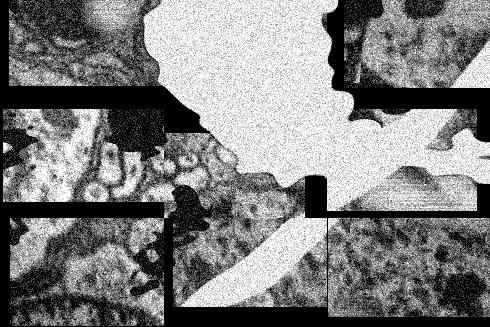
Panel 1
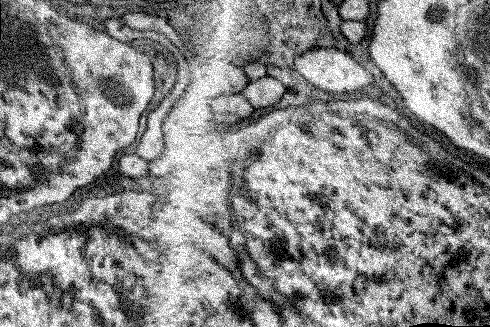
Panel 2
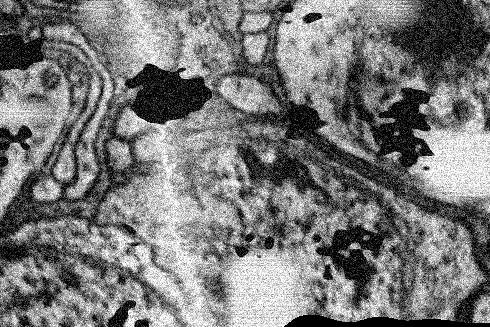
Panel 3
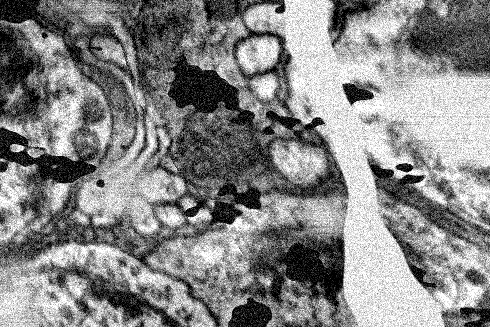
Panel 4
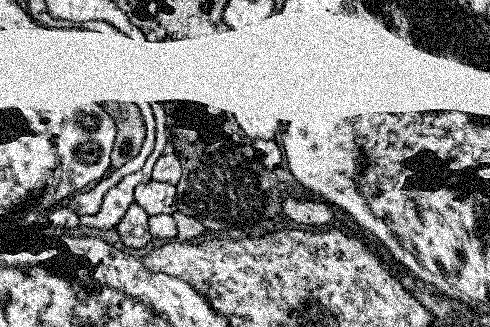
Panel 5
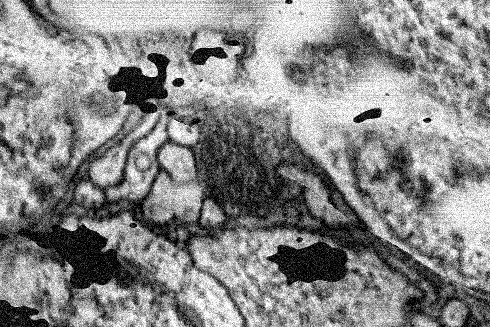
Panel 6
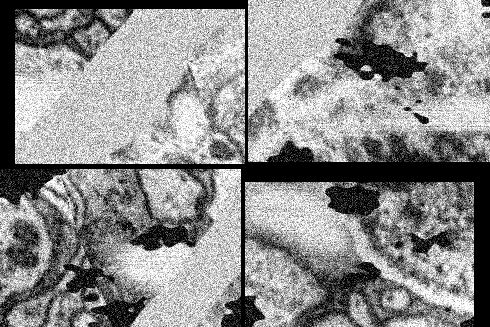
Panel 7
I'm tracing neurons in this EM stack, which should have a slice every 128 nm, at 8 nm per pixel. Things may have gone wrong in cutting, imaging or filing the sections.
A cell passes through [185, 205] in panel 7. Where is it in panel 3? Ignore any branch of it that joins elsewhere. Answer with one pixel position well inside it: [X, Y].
[253, 22]

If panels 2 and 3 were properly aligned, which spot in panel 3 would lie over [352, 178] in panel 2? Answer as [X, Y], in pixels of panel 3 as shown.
[261, 189]

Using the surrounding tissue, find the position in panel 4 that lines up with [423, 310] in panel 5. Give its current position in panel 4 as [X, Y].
[469, 254]

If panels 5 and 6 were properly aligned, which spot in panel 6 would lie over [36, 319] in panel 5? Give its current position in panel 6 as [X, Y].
[73, 306]

